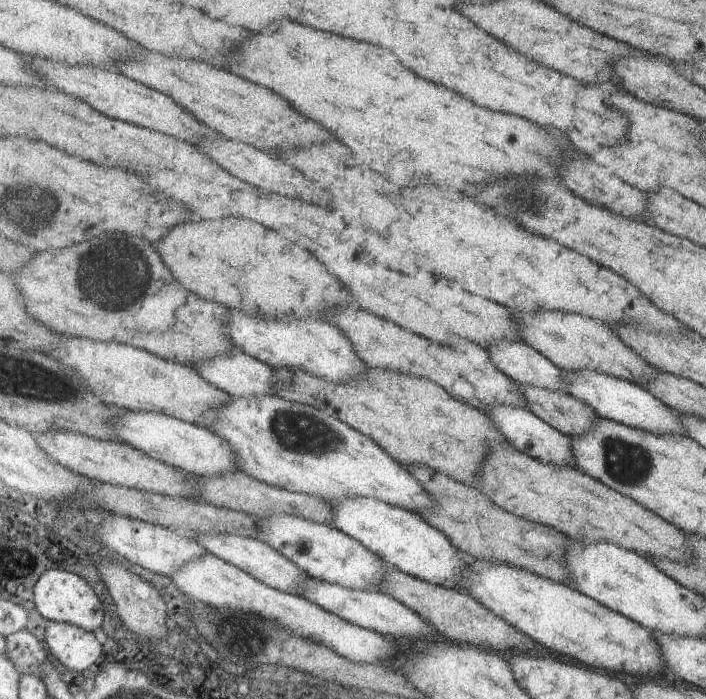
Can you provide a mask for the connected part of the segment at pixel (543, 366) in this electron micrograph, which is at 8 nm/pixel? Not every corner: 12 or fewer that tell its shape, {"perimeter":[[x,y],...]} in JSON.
{"perimeter":[[522,340],[496,343],[495,367],[521,386],[567,392],[565,370]]}

